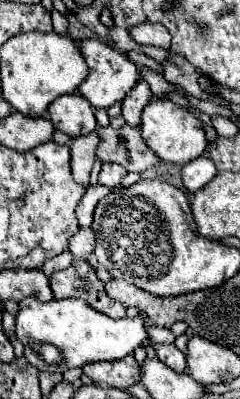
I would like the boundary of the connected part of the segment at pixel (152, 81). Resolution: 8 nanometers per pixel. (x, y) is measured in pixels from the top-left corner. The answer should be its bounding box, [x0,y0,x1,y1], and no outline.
[140,67,176,97]

